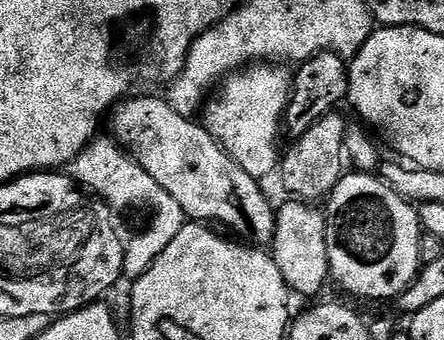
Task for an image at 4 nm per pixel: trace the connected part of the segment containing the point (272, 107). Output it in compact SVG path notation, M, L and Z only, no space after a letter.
M256 64L226 78L217 92L208 100L202 112L202 124L215 140L242 168L247 175L257 180L272 175L279 167L280 147L278 138L282 136L284 110L291 94L291 77L280 66Z

